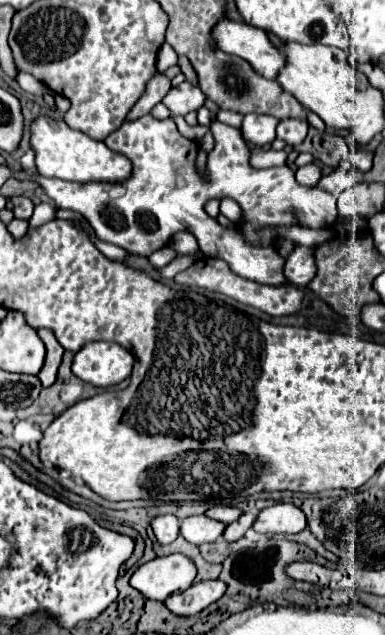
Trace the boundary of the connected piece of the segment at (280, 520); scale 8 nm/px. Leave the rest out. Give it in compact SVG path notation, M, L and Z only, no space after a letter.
M275 504L259 512L253 530L265 534L297 534L307 528L305 514L295 504Z

